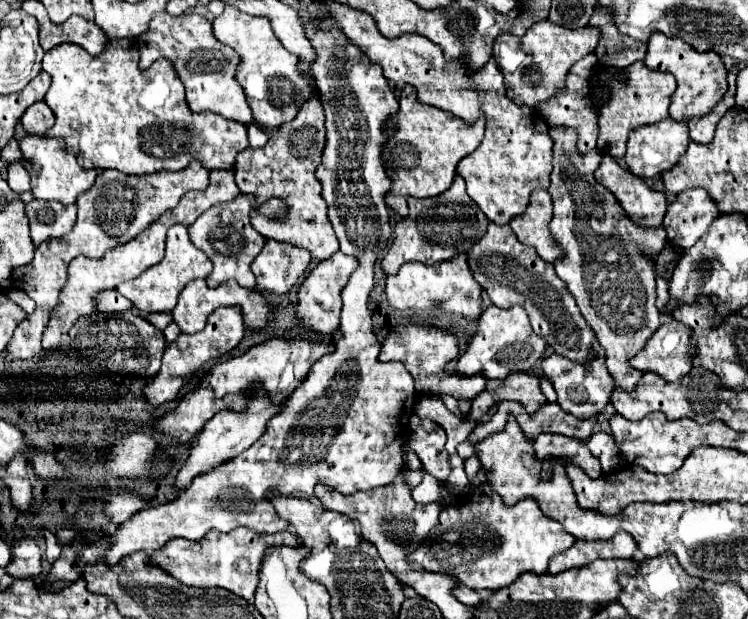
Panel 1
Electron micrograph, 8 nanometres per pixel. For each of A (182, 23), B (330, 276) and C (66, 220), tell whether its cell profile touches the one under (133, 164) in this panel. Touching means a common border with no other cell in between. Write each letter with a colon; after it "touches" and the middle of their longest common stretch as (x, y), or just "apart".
A: touches (184, 88)
B: apart
C: apart

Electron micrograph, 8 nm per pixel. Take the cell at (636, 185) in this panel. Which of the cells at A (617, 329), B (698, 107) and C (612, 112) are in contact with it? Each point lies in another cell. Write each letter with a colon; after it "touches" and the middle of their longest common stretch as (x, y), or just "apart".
A: touches (617, 199)
B: apart
C: touches (610, 155)

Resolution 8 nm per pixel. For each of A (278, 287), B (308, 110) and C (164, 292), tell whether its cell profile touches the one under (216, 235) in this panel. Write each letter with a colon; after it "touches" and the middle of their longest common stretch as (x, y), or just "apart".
A: touches (251, 263)
B: touches (250, 214)
C: touches (201, 250)

